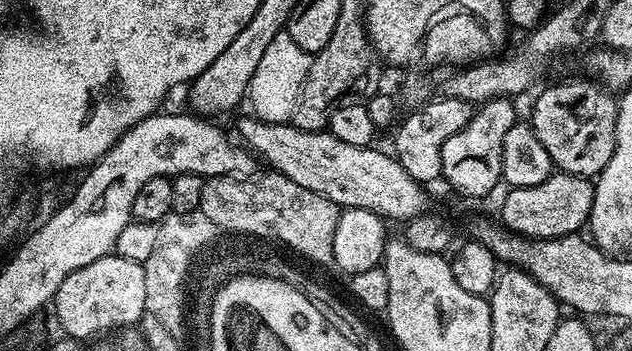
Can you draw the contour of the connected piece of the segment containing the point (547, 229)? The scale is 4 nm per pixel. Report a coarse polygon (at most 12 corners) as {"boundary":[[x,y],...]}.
{"boundary":[[554,173],[509,187],[502,227],[526,239],[576,235],[594,182]]}

